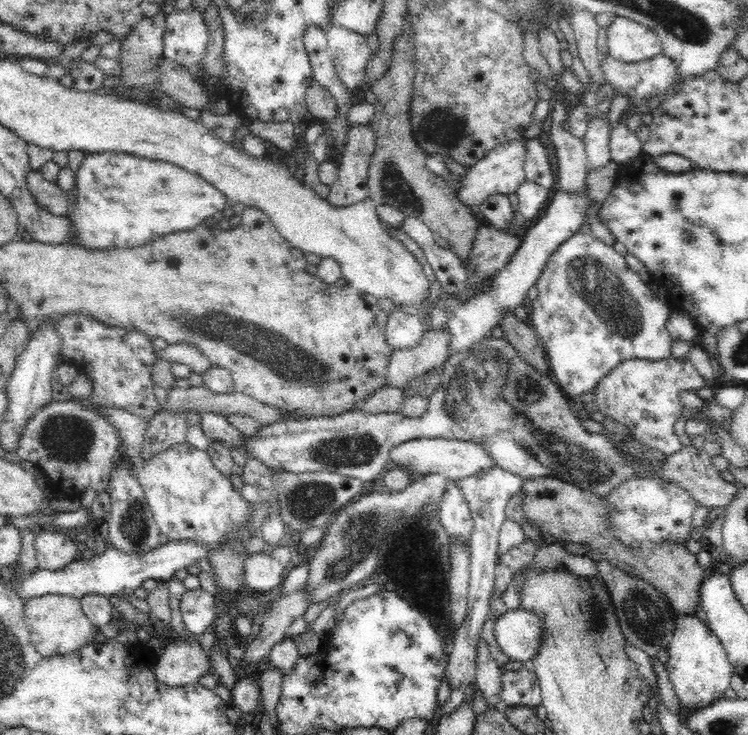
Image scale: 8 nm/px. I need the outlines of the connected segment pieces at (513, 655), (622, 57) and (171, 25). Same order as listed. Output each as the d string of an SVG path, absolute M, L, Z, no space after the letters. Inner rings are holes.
M532 609L508 610L494 622L494 638L509 660L528 663L541 650L544 615Z
M615 17L607 29L608 52L616 61L631 64L661 52L661 40L653 30L634 20Z
M170 7L166 17L164 57L185 68L198 66L210 41L203 12L192 7L186 10Z

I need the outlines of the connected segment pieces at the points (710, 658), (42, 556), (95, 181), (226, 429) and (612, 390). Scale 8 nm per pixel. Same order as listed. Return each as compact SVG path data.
M694 614L678 615L667 649L670 658L665 667L685 711L700 710L724 699L724 692L730 688L732 664L719 638L706 623Z
M47 529L46 532L36 533L34 550L40 568L56 571L74 561L78 549L66 533Z
M98 152L86 153L81 163L74 180L77 198L66 214L76 229L73 246L103 251L116 246L141 245L166 233L192 230L206 218L212 218L216 212L222 212L224 206L230 203L228 197L204 177L169 162L140 158L124 152Z
M201 412L201 424L204 437L208 437L209 442L220 440L230 447L242 447L247 437L237 430L227 418L217 413Z
M670 356L657 361L634 357L623 360L622 364L618 364L598 382L593 390L596 397L593 402L604 417L629 426L637 438L643 440L643 444L672 455L683 448L680 438L674 432L674 424L686 412L680 394L701 391L704 386L707 386L706 380L700 376L688 357L679 360Z

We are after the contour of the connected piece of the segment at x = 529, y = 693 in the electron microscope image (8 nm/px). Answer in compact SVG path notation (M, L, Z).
M531 667L517 671L503 670L500 699L508 705L536 708L541 704L541 688Z

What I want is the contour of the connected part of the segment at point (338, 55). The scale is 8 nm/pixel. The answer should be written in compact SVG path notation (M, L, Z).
M333 25L326 32L337 78L343 86L353 91L363 81L373 51L368 47L367 38L363 34Z

